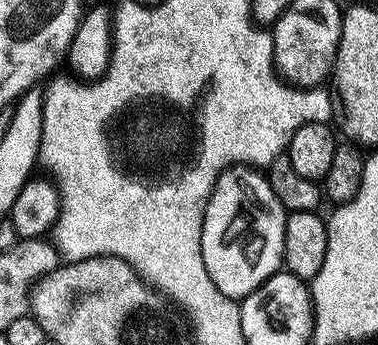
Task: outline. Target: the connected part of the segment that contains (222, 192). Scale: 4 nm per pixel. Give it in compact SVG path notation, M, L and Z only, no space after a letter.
M251 165L228 167L217 177L213 193L207 199L207 208L201 229L201 253L209 277L225 297L242 301L284 266L285 225L288 212L279 199L276 188L263 176L262 170Z

